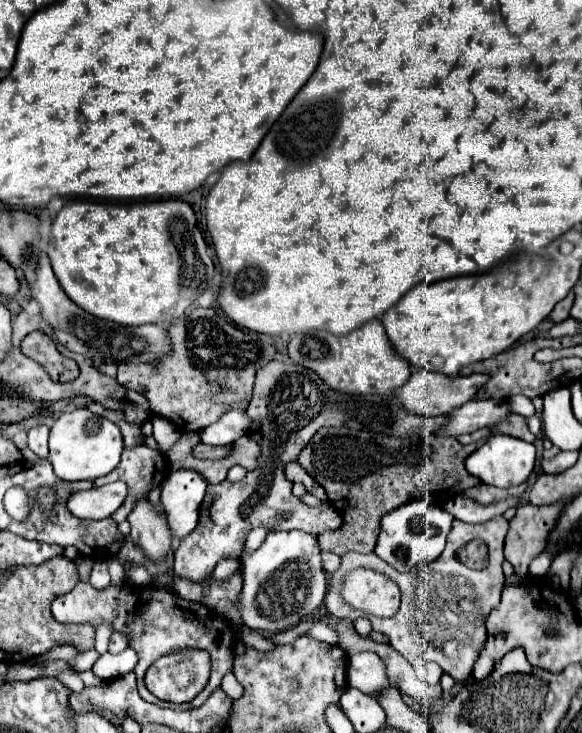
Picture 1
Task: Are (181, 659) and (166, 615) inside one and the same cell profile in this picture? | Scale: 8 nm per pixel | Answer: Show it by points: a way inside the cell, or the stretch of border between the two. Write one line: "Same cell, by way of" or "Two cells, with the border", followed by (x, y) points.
Two cells, with the border (145, 675), (148, 668), (158, 658), (177, 649), (192, 647), (205, 650), (210, 653), (212, 670), (206, 687), (196, 696)

